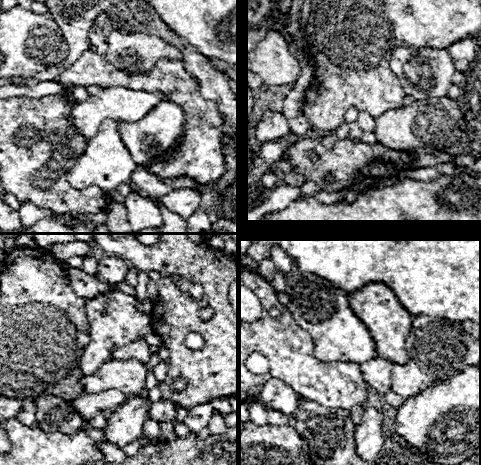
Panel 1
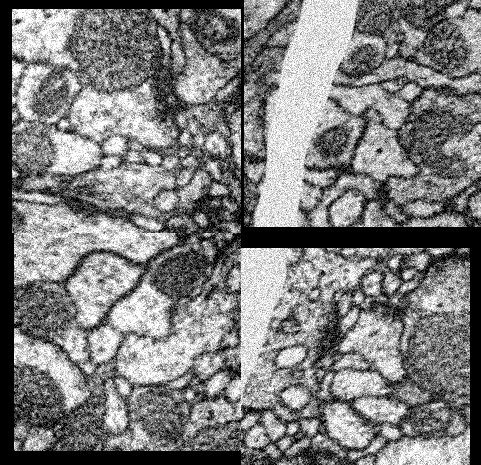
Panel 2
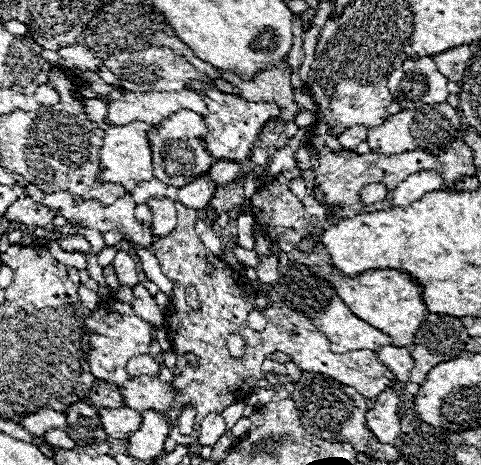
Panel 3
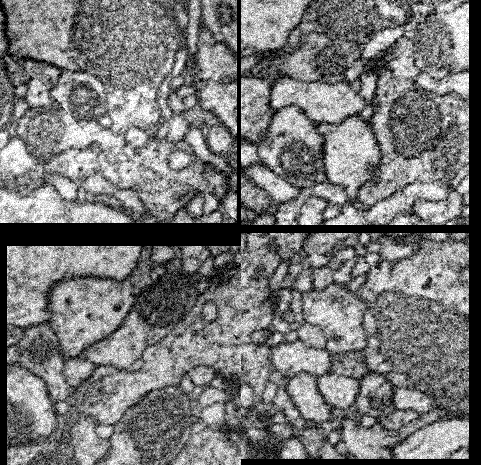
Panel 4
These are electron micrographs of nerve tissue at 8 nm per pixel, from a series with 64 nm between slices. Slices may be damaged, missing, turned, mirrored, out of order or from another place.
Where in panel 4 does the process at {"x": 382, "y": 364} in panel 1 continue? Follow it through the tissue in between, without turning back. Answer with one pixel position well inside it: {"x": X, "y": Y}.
{"x": 74, "y": 371}

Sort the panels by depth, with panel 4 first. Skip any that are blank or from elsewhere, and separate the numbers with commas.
4, 3, 2, 1

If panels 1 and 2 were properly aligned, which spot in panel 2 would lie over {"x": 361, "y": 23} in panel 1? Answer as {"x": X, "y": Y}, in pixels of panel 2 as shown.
{"x": 109, "y": 38}

